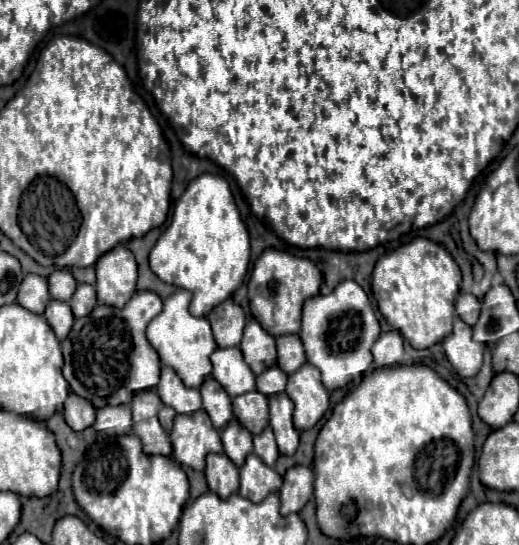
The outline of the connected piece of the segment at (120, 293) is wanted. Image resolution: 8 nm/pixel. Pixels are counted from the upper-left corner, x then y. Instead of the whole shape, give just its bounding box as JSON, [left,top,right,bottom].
[96,245,136,307]

